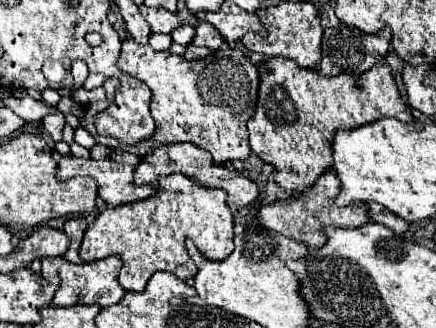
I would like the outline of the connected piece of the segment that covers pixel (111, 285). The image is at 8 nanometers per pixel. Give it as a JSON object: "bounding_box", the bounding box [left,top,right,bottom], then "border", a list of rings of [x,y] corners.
{"bounding_box":[42,257,126,307],"border":[[[44,257],[42,261],[42,271],[56,271],[62,279],[60,289],[54,293],[52,305],[56,307],[70,307],[70,305],[100,305],[100,307],[110,307],[122,299],[126,293],[120,283],[118,283],[118,271],[122,269],[122,259],[120,257],[106,257],[100,261],[92,263],[80,263],[72,265],[62,257]]]}

